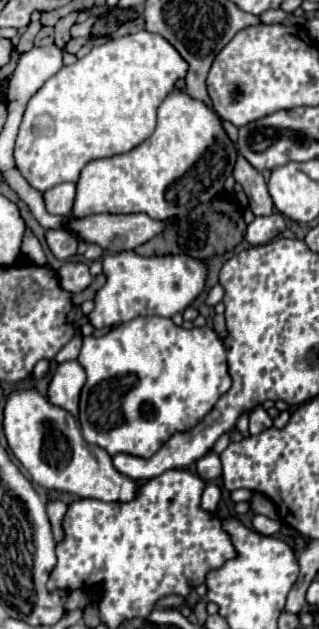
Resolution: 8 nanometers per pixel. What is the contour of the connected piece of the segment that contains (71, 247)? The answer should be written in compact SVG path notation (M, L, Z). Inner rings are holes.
M49 229L47 231L47 245L53 251L53 255L61 261L65 261L77 253L77 239L63 229Z

